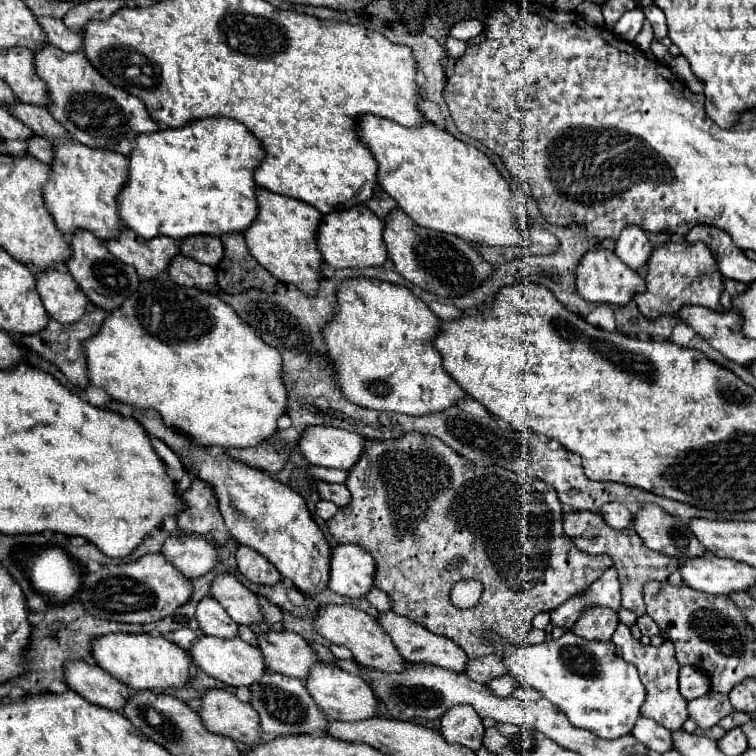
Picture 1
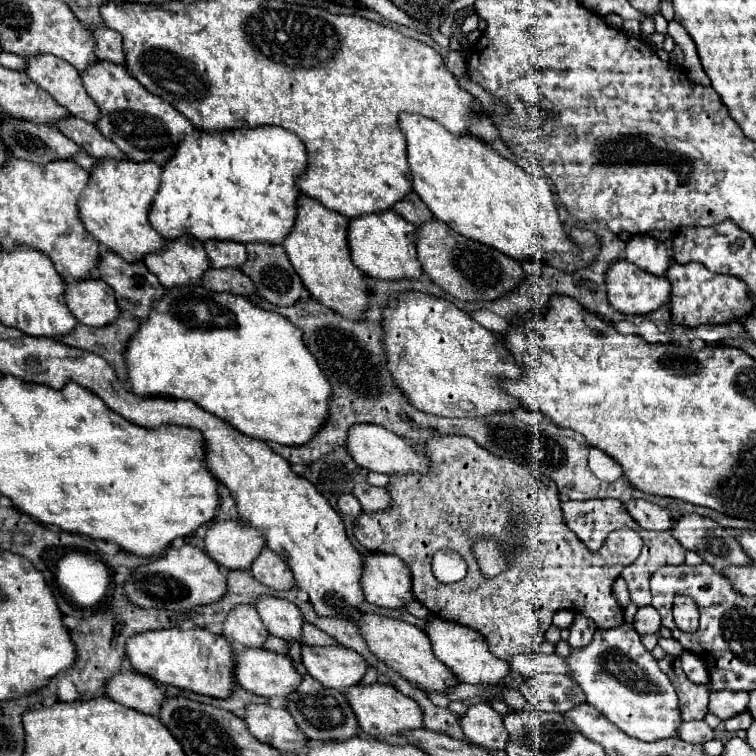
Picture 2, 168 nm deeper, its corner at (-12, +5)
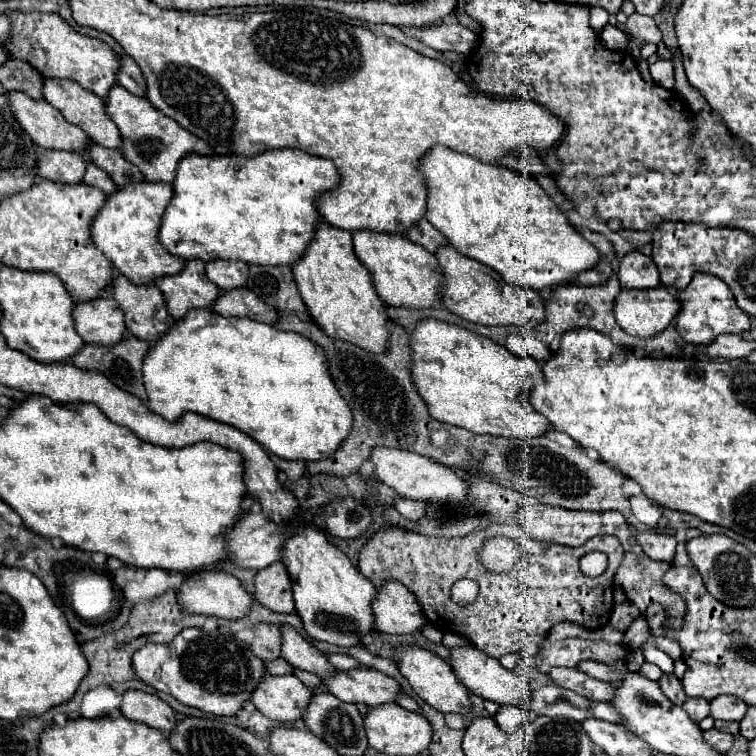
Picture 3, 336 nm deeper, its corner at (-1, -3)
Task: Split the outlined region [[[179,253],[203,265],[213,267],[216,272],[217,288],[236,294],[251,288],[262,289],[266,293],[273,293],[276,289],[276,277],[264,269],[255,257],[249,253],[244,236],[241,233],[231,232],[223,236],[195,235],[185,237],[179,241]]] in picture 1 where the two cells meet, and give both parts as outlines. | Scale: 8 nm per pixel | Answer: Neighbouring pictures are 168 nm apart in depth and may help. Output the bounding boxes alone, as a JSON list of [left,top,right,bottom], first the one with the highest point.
[[213,232,279,294],[179,235,224,267]]

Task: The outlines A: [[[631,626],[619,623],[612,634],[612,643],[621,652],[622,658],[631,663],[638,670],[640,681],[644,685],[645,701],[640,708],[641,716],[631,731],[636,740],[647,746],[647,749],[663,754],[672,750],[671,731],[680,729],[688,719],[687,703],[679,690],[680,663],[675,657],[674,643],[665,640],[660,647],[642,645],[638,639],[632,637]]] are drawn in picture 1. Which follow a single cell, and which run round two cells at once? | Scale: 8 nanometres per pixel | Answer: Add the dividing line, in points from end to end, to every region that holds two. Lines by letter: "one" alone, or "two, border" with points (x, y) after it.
A: two, border (640, 716), (651, 718), (671, 730)

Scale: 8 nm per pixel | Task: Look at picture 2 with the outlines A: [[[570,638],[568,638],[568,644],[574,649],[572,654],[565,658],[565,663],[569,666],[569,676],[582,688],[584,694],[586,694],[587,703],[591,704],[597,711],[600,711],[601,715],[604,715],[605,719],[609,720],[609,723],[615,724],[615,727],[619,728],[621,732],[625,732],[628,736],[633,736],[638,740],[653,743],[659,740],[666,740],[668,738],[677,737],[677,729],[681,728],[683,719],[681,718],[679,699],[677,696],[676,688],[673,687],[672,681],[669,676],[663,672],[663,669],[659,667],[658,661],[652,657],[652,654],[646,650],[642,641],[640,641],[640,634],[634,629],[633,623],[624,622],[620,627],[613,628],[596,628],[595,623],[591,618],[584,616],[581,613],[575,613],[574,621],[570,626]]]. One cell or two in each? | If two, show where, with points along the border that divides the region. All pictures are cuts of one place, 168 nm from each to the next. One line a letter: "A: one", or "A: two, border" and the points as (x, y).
A: two, border (596, 628), (593, 636), (585, 646), (574, 649)

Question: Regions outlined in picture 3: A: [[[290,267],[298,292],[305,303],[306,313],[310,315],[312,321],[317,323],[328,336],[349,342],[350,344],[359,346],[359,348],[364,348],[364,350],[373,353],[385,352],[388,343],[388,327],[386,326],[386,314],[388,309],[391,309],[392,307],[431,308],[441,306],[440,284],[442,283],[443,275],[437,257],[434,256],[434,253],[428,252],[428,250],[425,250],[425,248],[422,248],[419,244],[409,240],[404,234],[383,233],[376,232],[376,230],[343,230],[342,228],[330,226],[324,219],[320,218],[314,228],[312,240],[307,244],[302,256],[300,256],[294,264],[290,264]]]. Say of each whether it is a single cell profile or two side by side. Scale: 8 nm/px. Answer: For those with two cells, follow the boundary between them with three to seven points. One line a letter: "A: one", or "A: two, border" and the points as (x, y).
A: two, border (352, 231), (351, 241), (354, 254), (370, 275), (372, 288), (387, 309)

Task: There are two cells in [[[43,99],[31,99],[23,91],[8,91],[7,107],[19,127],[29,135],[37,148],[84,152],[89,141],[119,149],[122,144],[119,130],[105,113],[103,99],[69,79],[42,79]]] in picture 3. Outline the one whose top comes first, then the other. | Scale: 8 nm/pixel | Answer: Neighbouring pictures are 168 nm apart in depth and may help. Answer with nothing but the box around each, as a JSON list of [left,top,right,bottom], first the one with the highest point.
[[42,78,121,149],[5,91,89,152]]

